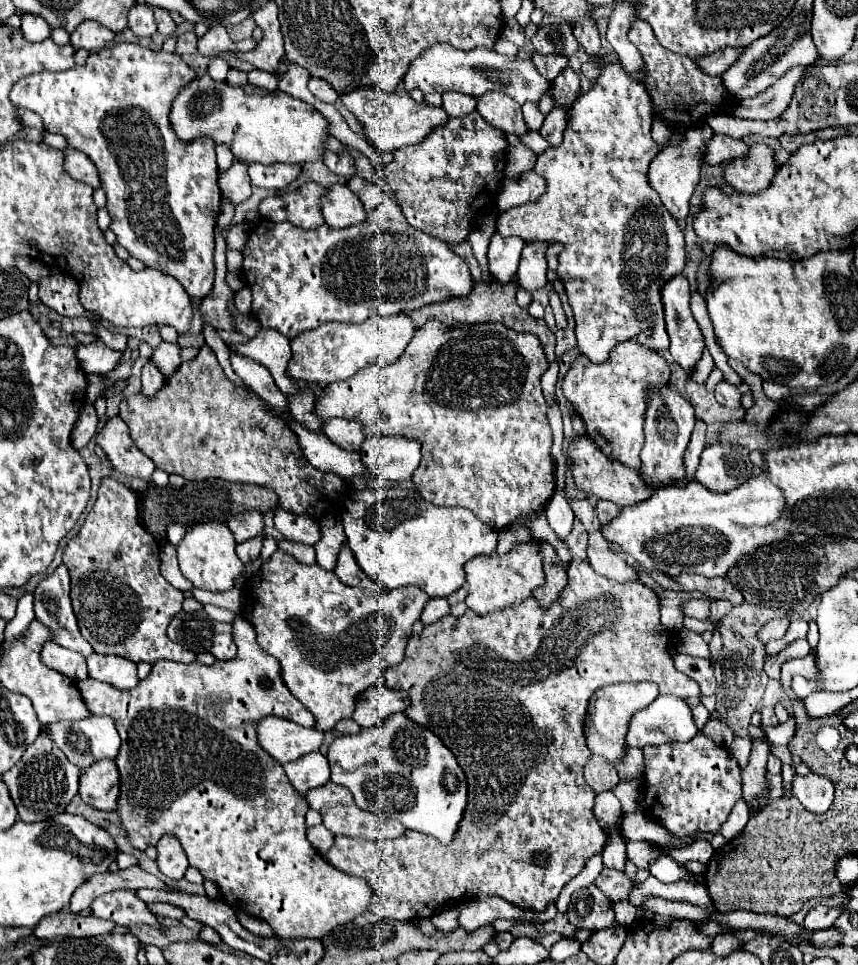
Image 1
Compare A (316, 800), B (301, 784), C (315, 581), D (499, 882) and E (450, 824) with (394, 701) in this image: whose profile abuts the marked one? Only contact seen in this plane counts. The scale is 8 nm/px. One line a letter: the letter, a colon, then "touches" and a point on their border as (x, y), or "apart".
A: apart
B: apart
C: touches (356, 699)
D: touches (408, 697)
E: touches (383, 720)

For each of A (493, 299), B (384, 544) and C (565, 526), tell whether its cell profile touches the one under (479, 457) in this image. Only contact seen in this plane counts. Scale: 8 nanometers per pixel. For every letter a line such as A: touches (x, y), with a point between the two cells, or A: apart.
A: touches (489, 322)
B: touches (461, 507)
C: touches (548, 500)

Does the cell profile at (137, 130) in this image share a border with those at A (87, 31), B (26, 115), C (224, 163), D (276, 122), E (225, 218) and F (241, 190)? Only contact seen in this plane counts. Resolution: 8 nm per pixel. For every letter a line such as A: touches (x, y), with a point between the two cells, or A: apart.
A: touches (102, 48)
B: touches (35, 113)
C: touches (216, 161)
D: touches (171, 124)
E: touches (219, 213)
F: touches (219, 187)

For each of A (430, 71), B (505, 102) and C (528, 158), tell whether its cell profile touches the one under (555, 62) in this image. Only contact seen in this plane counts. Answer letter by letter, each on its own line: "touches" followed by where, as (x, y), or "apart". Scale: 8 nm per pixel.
A: touches (539, 72)
B: apart
C: apart

